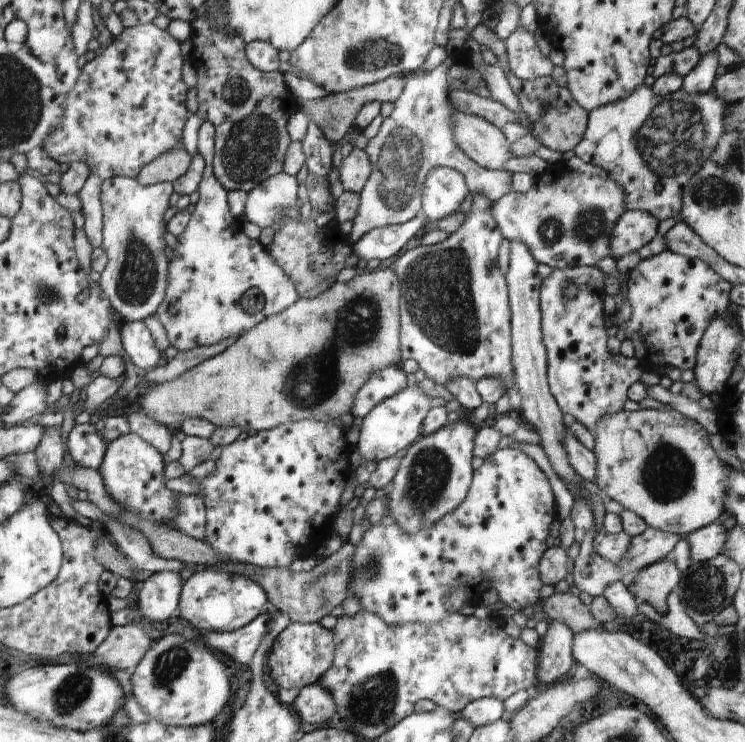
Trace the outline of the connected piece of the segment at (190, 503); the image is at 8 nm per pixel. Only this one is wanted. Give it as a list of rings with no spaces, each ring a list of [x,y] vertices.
[[[180,495],[179,513],[174,525],[189,537],[204,541],[206,536],[206,509],[200,495]]]

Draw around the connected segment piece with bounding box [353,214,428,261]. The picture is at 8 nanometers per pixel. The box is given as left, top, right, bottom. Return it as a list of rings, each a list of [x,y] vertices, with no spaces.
[[[425,214],[412,218],[411,221],[402,225],[388,225],[385,227],[376,227],[372,229],[363,238],[356,241],[354,246],[355,254],[358,258],[372,258],[378,260],[388,260],[396,256],[412,236],[424,232]]]

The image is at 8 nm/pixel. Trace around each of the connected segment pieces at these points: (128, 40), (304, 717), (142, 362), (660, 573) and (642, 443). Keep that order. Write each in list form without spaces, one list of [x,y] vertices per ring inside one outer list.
[[[138,23],[132,27],[126,27],[118,36],[113,37],[110,45],[101,53],[95,56],[83,68],[82,77],[79,78],[78,85],[67,98],[66,121],[60,125],[54,133],[51,134],[44,150],[46,153],[54,157],[60,164],[72,164],[72,162],[86,162],[91,169],[92,174],[96,173],[102,180],[110,177],[128,177],[136,179],[140,172],[146,168],[148,164],[167,153],[169,150],[176,148],[176,142],[182,140],[182,128],[188,120],[188,110],[186,110],[186,92],[188,86],[182,82],[182,52],[180,52],[180,44],[174,40],[166,30],[160,30],[154,23]]]
[[[320,682],[301,688],[292,704],[296,707],[301,722],[308,724],[324,724],[335,713],[335,702]]]
[[[122,321],[118,329],[122,346],[139,372],[152,368],[164,356],[144,321]]]
[[[669,557],[643,568],[627,586],[636,600],[647,602],[664,616],[667,613],[667,598],[679,583],[680,570]]]
[[[666,408],[666,410],[640,409],[635,412],[622,410],[600,420],[594,435],[595,445],[592,451],[597,458],[595,483],[602,492],[606,492],[606,496],[610,496],[612,500],[620,502],[625,509],[640,515],[648,527],[674,535],[689,535],[690,533],[694,533],[695,530],[698,530],[698,528],[702,529],[708,526],[708,524],[716,522],[722,516],[722,512],[724,512],[724,498],[726,498],[726,486],[729,486],[729,480],[726,480],[726,478],[729,478],[728,472],[724,470],[724,462],[716,456],[716,452],[708,444],[706,429],[702,428],[702,425],[697,421],[688,420],[679,411],[672,408]]]

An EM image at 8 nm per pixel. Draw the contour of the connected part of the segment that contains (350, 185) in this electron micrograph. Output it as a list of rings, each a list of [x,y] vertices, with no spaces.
[[[355,146],[350,154],[346,158],[343,158],[342,165],[339,168],[343,190],[360,194],[363,186],[368,183],[367,180],[371,174],[371,170],[369,154],[365,149]]]

